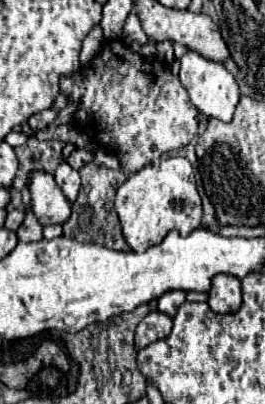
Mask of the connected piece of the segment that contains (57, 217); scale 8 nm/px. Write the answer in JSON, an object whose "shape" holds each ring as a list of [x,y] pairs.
{"shape":[[[32,169],[28,189],[32,195],[32,213],[40,225],[62,225],[70,217],[70,203],[56,185],[54,175]]]}

